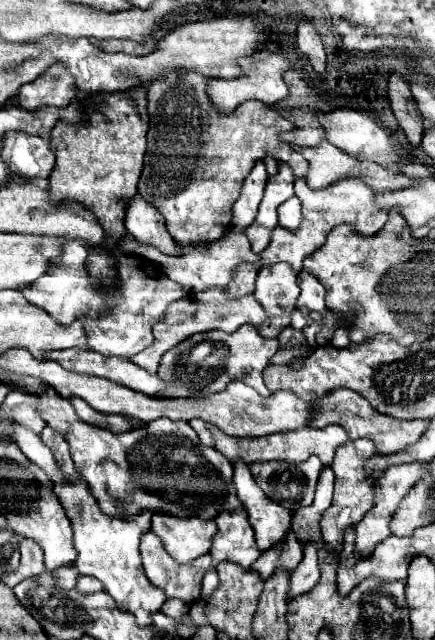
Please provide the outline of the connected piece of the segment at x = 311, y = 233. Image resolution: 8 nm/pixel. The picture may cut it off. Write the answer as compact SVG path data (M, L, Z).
M348 178L348 180L332 182L332 186L328 186L324 190L312 190L312 188L306 186L304 180L296 180L294 186L296 186L296 196L302 200L302 216L304 216L302 224L294 232L276 226L276 230L272 232L272 242L268 244L268 250L264 250L264 254L260 254L260 262L256 266L240 264L236 268L236 274L234 274L232 282L226 286L228 294L232 294L232 298L242 298L244 294L254 292L254 280L256 280L256 274L262 266L272 266L276 262L286 262L298 274L302 270L302 260L308 254L312 254L312 250L318 250L324 244L326 234L338 224L350 224L352 228L358 230L360 236L372 236L388 220L388 214L382 208L376 206L374 192L360 178Z

